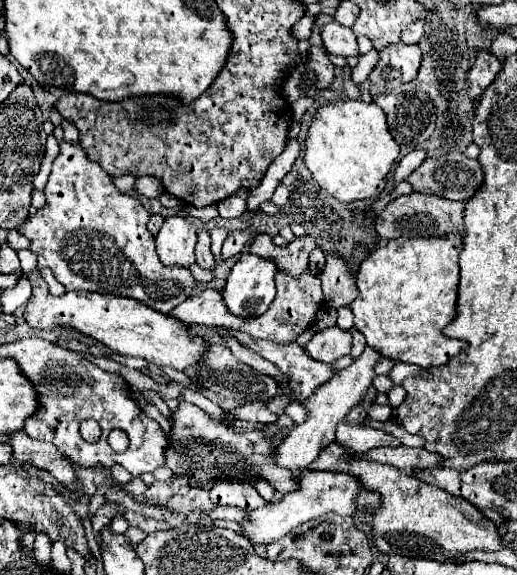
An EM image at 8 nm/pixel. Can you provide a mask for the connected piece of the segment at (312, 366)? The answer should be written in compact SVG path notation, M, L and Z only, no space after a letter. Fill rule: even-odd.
M230 331L230 335L236 335L236 339L240 339L240 343L244 343L246 347L250 347L252 351L256 351L260 357L264 357L266 361L274 363L284 375L286 375L286 385L282 389L282 395L280 397L274 397L274 399L268 399L266 401L266 407L276 413L276 415L282 415L284 409L290 405L290 403L302 403L306 401L314 391L316 387L320 387L322 383L326 383L328 379L332 379L334 375L334 363L324 363L324 361L318 361L318 359L312 359L306 349L298 343L286 343L286 345L280 345L280 343L268 343L268 341L262 341L262 339L252 339L250 335L244 335L240 331Z

